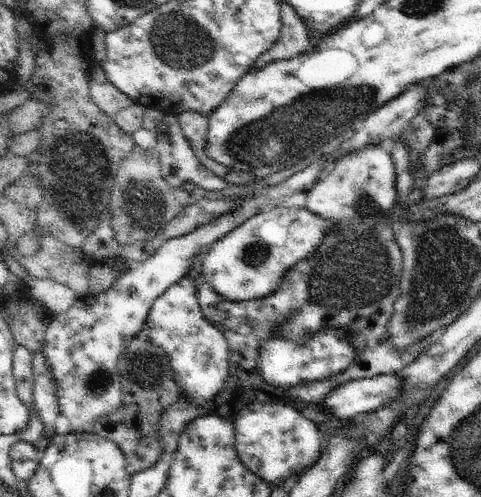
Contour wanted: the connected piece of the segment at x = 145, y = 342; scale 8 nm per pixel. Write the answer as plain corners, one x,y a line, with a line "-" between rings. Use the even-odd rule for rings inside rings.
141,335
134,337
126,350
119,356
116,366
120,376
122,390
122,407
111,414
100,416
92,426
94,433
116,443
126,458
126,472
132,477
158,462
162,448
158,442
160,416
170,404
181,398
182,388
172,379
170,358
164,350
154,346
150,340

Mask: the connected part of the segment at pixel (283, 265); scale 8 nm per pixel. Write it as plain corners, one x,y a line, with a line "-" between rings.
297,201
256,213
211,246
203,255
196,277
210,284
224,303
266,298
280,288
289,268
316,252
330,228
334,228
332,220
324,220

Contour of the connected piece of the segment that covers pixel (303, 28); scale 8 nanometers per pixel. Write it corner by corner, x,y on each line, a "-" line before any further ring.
280,2
281,32
278,42
253,64
253,70
260,70
276,60
290,60
306,52
310,47
310,30
304,20
294,12
290,4

